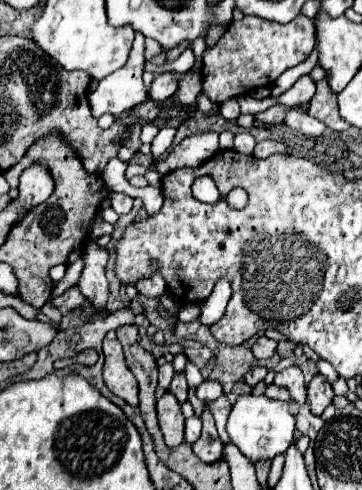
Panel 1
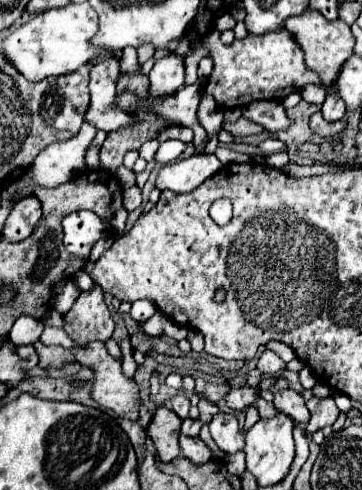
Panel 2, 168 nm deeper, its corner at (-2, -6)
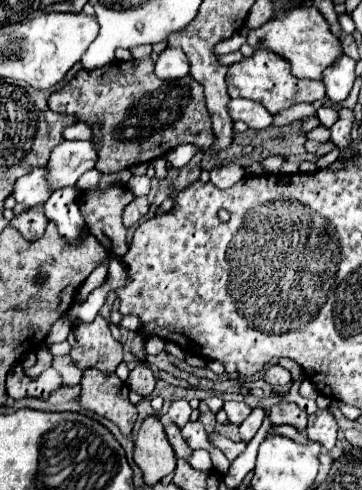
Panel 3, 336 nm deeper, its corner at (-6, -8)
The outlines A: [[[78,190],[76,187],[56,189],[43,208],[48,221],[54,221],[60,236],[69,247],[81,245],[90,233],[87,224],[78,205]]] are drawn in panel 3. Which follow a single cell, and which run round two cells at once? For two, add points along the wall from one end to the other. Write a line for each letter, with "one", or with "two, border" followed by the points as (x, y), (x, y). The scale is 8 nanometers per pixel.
A: one

